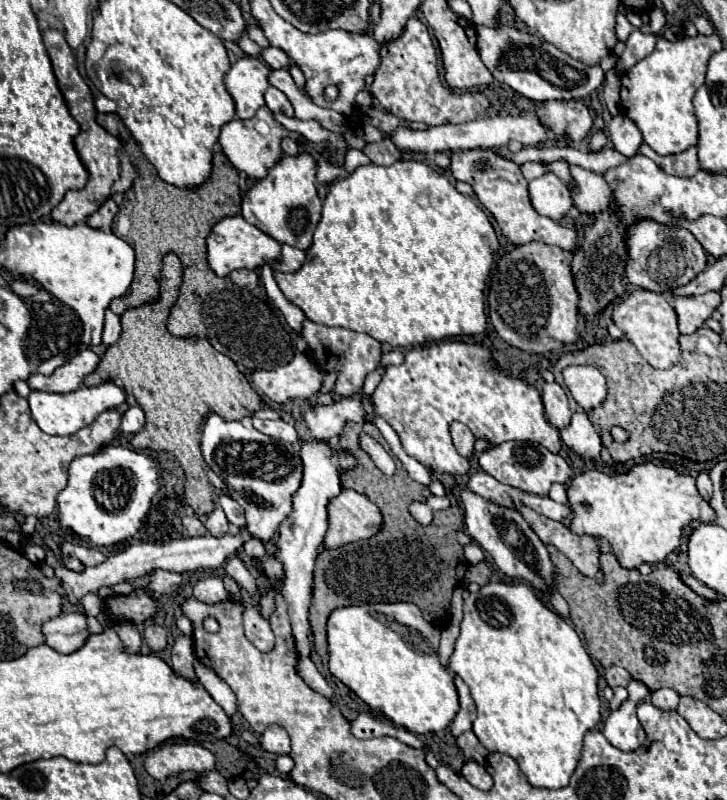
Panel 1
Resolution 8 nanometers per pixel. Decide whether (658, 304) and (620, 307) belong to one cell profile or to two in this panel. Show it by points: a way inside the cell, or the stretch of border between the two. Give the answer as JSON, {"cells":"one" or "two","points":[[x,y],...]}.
{"cells":"one","points":[[640,312]]}

